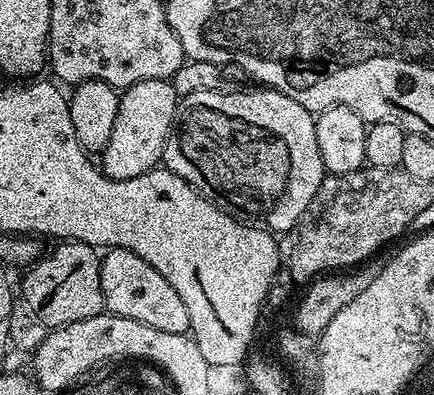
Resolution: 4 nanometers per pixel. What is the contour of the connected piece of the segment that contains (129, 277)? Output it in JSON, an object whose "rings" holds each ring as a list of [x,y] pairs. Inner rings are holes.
{"rings":[[[109,249],[106,254],[101,257],[101,282],[108,312],[162,331],[189,333],[187,306],[179,299],[179,291],[175,291],[151,263],[139,259],[130,249]]]}

